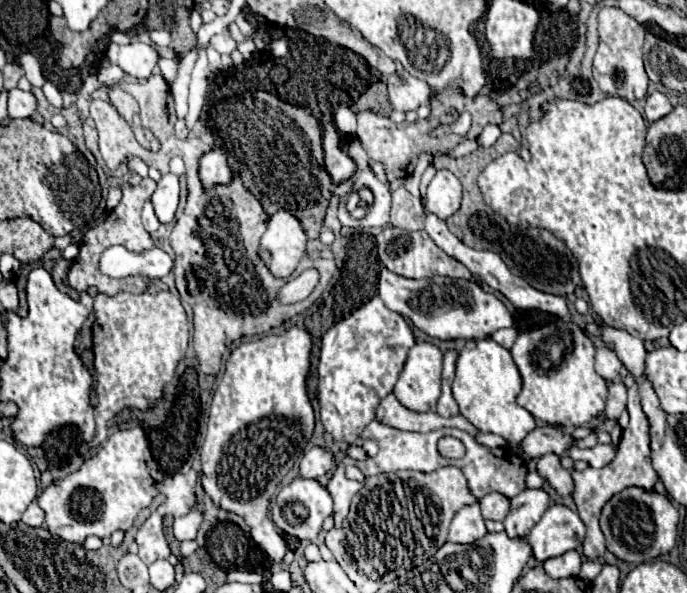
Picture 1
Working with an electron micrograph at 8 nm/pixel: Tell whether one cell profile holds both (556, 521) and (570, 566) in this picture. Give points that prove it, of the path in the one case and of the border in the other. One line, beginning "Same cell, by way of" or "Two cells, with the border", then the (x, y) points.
Two cells, with the border (542, 563), (545, 562), (545, 560), (549, 560), (549, 558), (556, 558), (557, 556), (562, 556), (563, 554), (565, 554), (565, 552), (577, 549)

